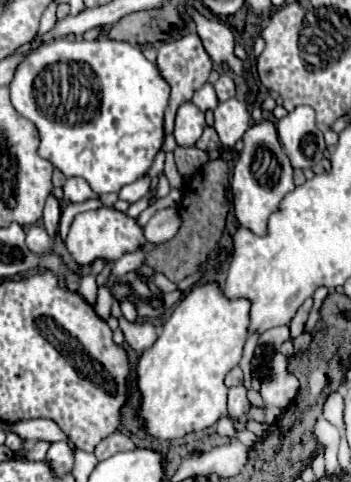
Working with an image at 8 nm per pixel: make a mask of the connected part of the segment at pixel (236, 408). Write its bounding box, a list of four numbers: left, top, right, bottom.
[228,383,250,429]

